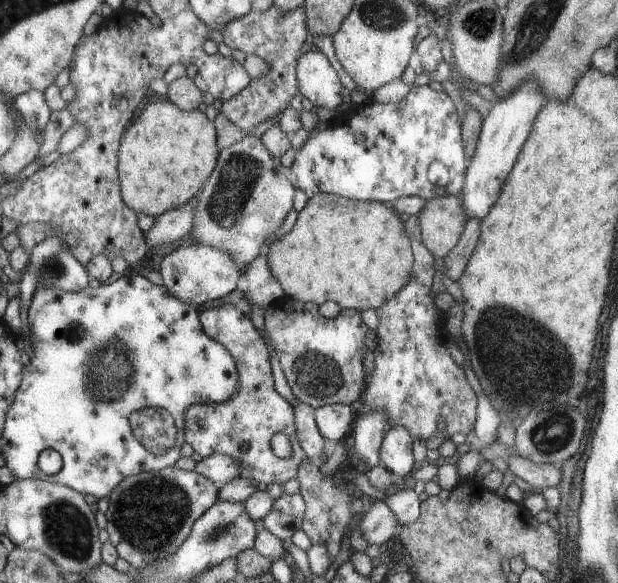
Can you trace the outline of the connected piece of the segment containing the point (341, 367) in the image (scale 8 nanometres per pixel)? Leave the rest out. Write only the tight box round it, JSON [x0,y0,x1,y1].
[266,302,368,409]

